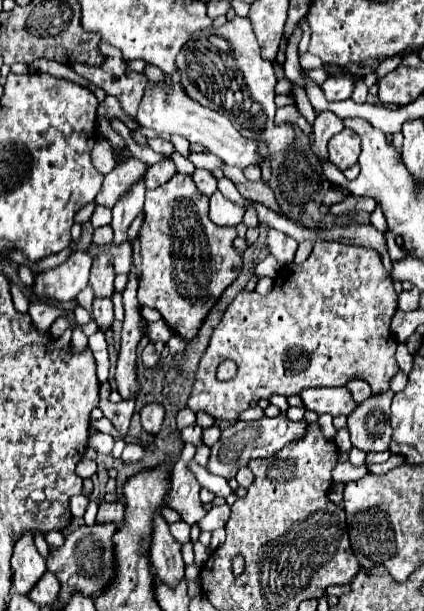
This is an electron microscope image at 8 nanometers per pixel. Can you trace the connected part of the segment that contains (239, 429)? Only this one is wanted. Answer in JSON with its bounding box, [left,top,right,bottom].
[208,415,308,479]

